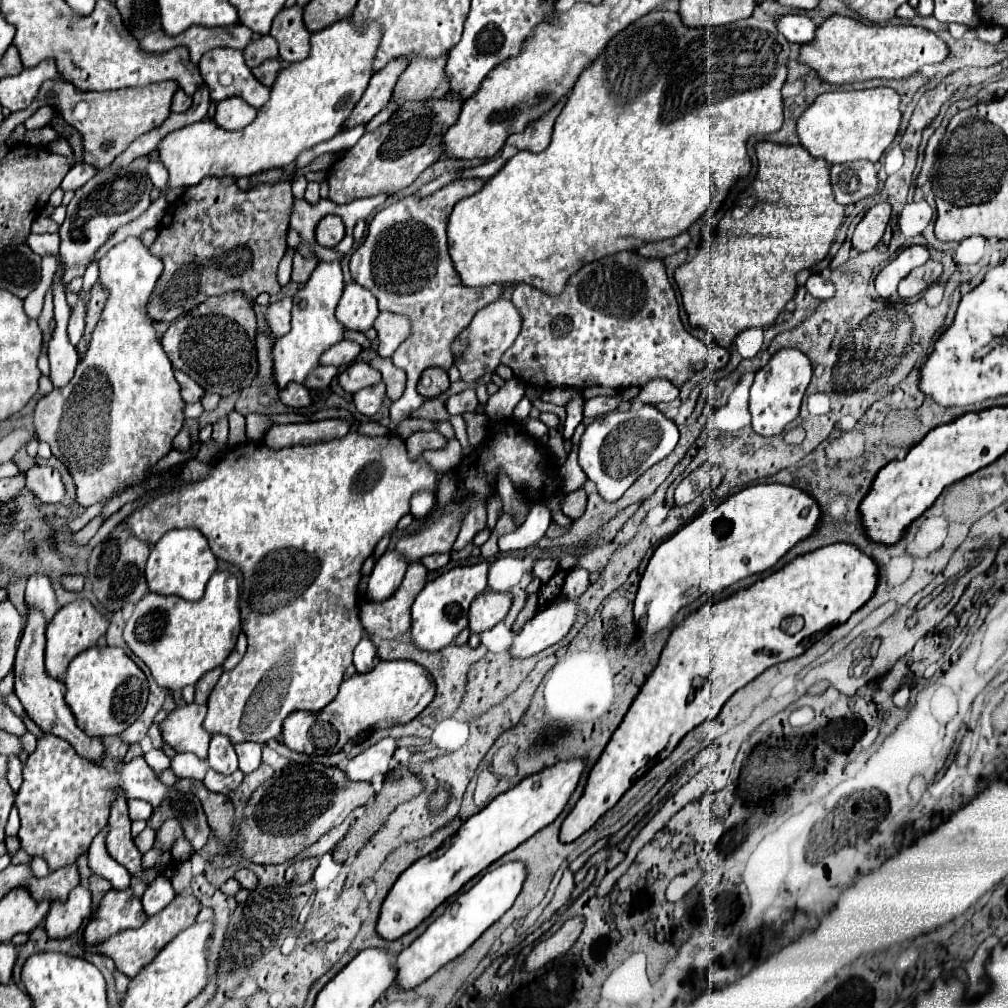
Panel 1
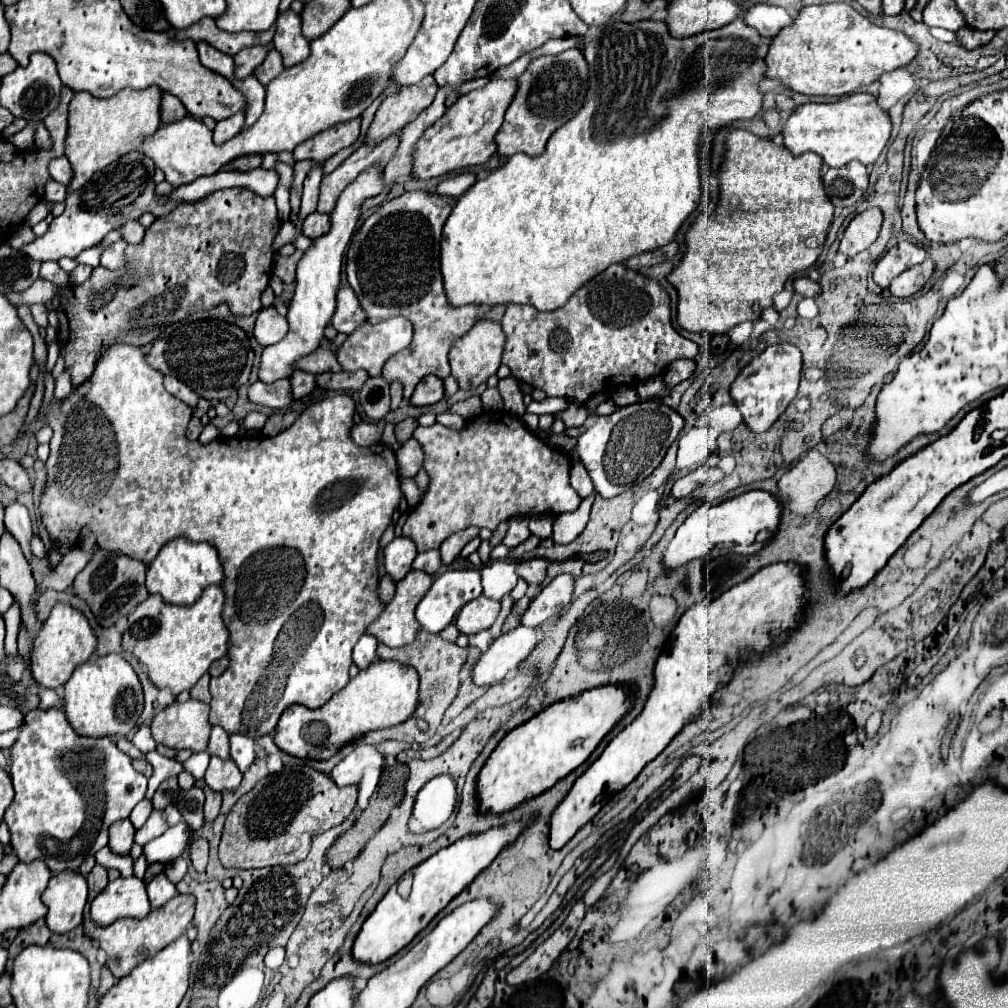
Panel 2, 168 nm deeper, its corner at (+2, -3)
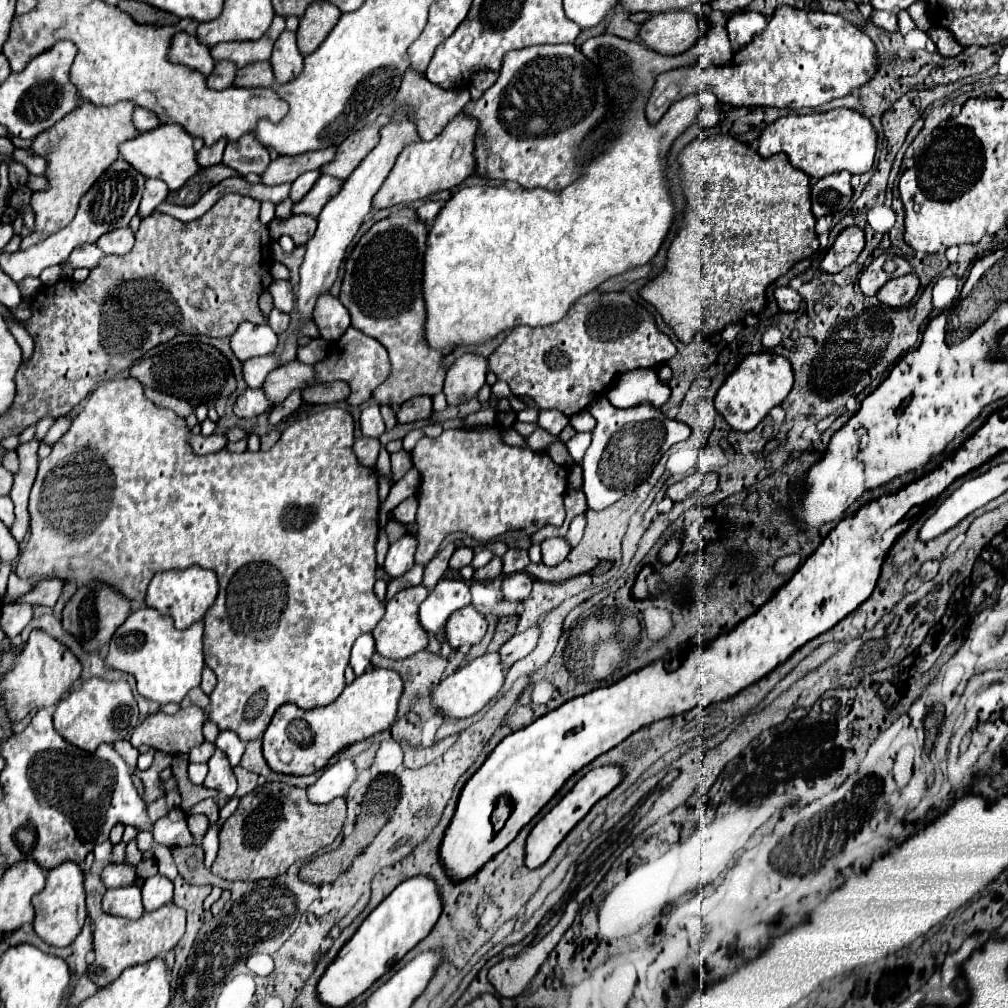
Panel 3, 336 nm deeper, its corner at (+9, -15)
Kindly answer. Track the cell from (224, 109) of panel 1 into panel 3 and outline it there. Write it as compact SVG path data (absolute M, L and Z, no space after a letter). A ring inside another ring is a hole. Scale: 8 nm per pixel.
M227 138L217 140L213 146L203 146L203 148L197 152L197 162L199 162L203 168L213 166L213 164L219 164L221 158L223 158L225 146L227 146Z

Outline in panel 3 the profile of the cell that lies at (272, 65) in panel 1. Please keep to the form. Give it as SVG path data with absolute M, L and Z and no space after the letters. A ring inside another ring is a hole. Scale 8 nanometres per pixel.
M253 62L237 72L235 86L239 88L273 88L275 76L269 62Z

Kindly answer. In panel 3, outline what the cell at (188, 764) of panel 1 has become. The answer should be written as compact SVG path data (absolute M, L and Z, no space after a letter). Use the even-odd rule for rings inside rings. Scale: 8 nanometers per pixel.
M189 764L189 780L193 784L203 784L207 774L207 764Z

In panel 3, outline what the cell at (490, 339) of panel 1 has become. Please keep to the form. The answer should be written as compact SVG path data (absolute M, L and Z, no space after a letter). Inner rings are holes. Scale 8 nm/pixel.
M467 352L461 358L457 358L453 366L447 370L445 378L443 392L447 394L447 404L459 406L475 398L481 386L485 384L485 374L487 374L487 358L483 358L481 354Z

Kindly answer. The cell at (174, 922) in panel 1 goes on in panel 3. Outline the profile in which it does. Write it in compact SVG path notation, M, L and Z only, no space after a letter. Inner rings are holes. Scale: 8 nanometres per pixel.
M173 902L165 904L155 912L145 912L139 920L125 920L119 916L101 914L97 922L93 922L93 952L95 962L89 966L89 978L99 986L107 986L121 976L123 970L149 962L157 956L165 956L169 950L177 946L181 936L185 934L185 910L177 908Z

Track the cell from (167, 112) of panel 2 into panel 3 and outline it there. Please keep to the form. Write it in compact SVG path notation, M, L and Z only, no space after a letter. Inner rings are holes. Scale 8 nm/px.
M135 108L133 122L137 124L139 132L149 132L149 130L161 126L161 120L157 120L157 114L153 114L151 110L145 110L145 108Z

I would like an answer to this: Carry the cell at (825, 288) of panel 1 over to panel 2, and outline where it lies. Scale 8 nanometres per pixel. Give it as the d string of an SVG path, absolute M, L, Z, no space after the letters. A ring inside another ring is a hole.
M802 276L802 278L796 278L796 280L794 280L794 292L798 292L800 296L816 298L816 296L820 296L822 288L820 288L820 284L818 284L818 282L814 282L814 280L810 280L810 278Z

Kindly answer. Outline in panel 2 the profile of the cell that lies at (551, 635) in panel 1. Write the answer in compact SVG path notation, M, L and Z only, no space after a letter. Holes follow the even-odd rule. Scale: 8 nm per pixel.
M518 626L508 634L498 636L472 666L472 682L476 686L490 686L502 682L508 672L518 668L518 664L534 650L538 642L538 630L524 626Z

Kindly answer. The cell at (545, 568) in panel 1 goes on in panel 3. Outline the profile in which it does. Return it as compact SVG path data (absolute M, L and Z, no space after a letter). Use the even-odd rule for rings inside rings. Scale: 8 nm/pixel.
M515 572L511 576L503 578L503 598L509 602L521 602L529 596L533 586L533 578L527 572Z

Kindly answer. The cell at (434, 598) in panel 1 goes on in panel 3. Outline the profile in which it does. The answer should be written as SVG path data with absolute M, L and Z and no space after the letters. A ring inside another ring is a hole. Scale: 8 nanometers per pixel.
M443 578L421 604L419 622L425 628L425 632L437 634L437 632L441 632L441 628L445 626L447 618L453 612L457 612L469 604L471 604L469 584L463 580Z

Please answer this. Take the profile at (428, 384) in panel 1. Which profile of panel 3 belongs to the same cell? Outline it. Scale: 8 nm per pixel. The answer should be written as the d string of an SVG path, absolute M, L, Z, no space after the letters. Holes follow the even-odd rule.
M417 396L413 400L407 400L401 410L397 412L397 422L407 424L407 422L415 422L421 418L431 418L433 414L433 404L429 396Z

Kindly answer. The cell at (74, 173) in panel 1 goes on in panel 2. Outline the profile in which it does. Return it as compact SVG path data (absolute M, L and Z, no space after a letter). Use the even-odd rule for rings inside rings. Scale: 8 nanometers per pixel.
M60 156L60 158L54 158L50 164L48 164L48 170L50 170L50 176L60 182L60 184L68 184L70 178L72 178L72 168L70 168L70 162L66 156Z

